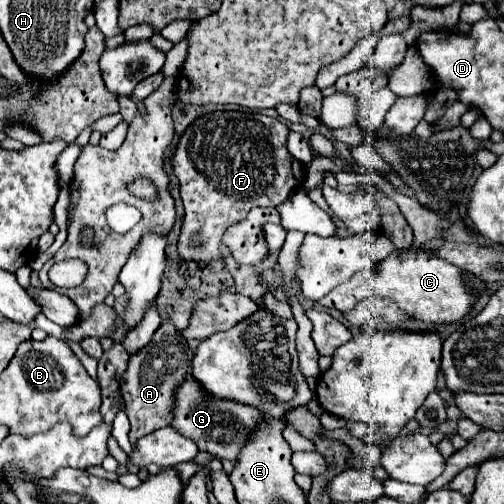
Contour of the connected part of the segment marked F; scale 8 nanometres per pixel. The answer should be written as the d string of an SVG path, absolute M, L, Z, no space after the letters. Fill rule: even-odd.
M212 112L194 120L178 142L172 156L184 202L184 222L178 240L182 260L228 258L230 248L222 242L226 230L242 222L254 206L278 206L306 178L306 164L286 150L288 128L258 112ZM198 232L204 240L200 250L188 248L190 236Z

